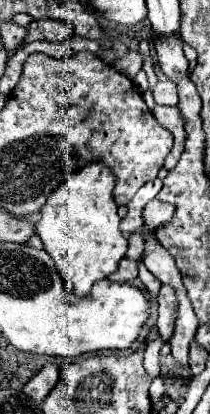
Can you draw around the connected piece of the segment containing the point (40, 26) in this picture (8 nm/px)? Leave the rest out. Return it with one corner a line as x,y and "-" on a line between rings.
39,19
29,23
29,35
25,37
25,43
31,41
67,41
73,35
73,29
59,19

